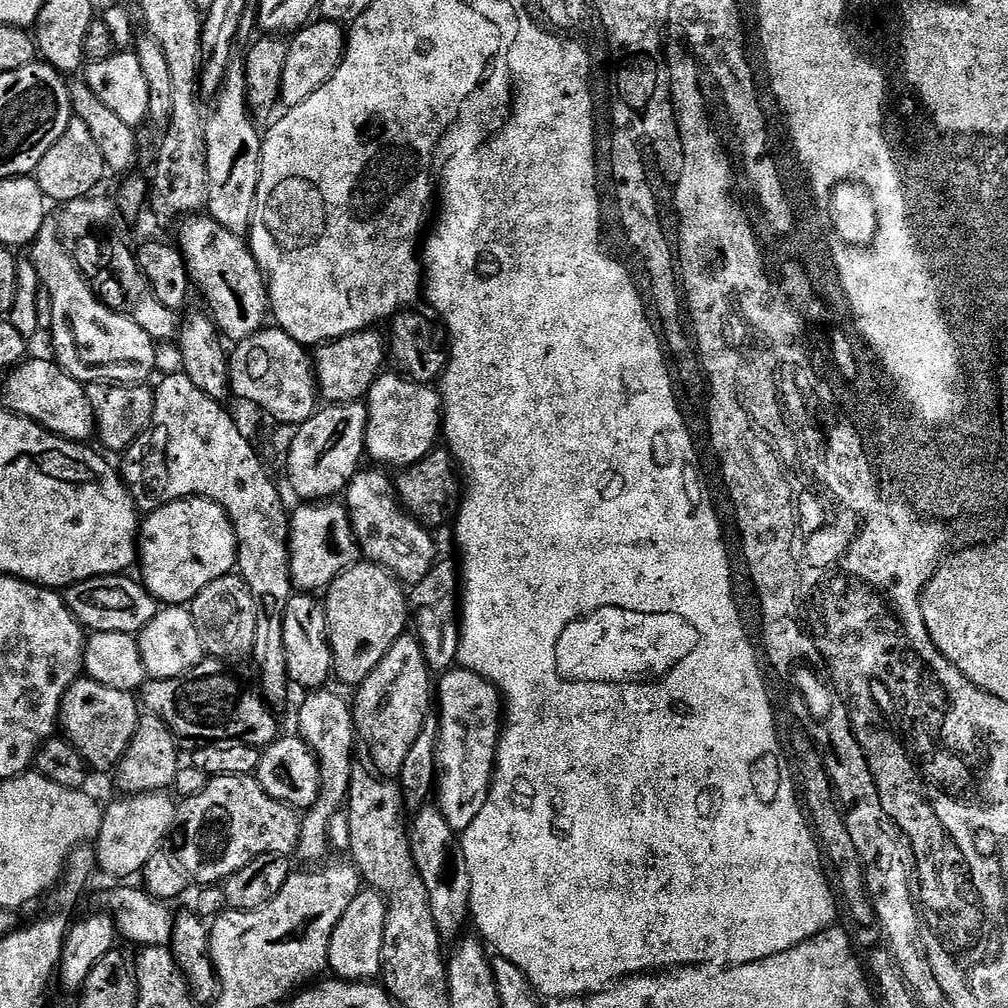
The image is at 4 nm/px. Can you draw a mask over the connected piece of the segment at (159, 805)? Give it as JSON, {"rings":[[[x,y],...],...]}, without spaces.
{"rings":[[[159,792],[124,794],[103,809],[100,817],[100,833],[94,841],[96,863],[99,871],[108,876],[132,876],[143,873],[150,854],[154,854],[173,831],[177,805],[171,795]]]}

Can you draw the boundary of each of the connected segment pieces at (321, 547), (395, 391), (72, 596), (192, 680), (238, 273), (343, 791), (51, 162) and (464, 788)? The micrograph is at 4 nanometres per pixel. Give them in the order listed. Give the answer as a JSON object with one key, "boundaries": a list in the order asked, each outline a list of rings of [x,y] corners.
{"boundaries":[[[[304,502],[297,512],[290,516],[290,570],[292,582],[297,589],[312,594],[328,585],[346,568],[354,563],[354,537],[352,520],[348,517],[347,507],[340,502]]],[[[381,374],[370,386],[366,397],[368,425],[364,451],[377,460],[373,460],[377,465],[393,464],[396,470],[403,470],[426,458],[437,447],[442,436],[444,404],[432,384],[422,384],[404,374],[395,375]]],[[[131,575],[95,576],[89,580],[79,580],[63,589],[64,605],[81,628],[93,632],[130,632],[138,634],[152,621],[158,611],[158,601],[149,593],[139,579],[131,580]]],[[[212,662],[209,668],[193,668],[188,675],[178,678],[148,680],[142,689],[143,707],[151,715],[166,722],[169,730],[181,741],[237,740],[257,746],[271,744],[278,736],[276,716],[264,699],[264,693],[255,683],[247,684],[246,681],[239,680],[220,664],[223,663]]],[[[193,214],[180,226],[178,247],[188,263],[188,274],[193,285],[198,292],[200,288],[212,307],[210,315],[216,321],[217,328],[232,342],[239,342],[259,332],[270,316],[268,282],[245,237],[236,236],[204,214]]],[[[312,690],[300,704],[300,732],[299,739],[303,740],[312,753],[316,756],[316,761],[320,763],[320,793],[312,804],[312,807],[303,813],[300,821],[300,847],[298,856],[304,860],[323,861],[324,855],[328,852],[328,827],[332,824],[332,815],[336,812],[336,807],[343,805],[348,799],[348,787],[352,783],[354,765],[352,765],[352,743],[357,743],[356,723],[352,720],[352,705],[346,699],[343,700],[336,692],[329,690]]],[[[73,119],[66,126],[62,138],[46,150],[46,158],[38,162],[34,179],[36,185],[42,190],[42,194],[49,201],[57,200],[60,206],[68,204],[72,200],[82,200],[91,197],[97,191],[96,188],[106,177],[106,165],[102,158],[102,150],[98,150],[98,142],[90,135],[90,126],[86,122]]],[[[453,666],[439,677],[434,688],[438,697],[438,738],[436,739],[436,777],[434,779],[435,807],[440,809],[442,818],[450,822],[450,826],[458,834],[464,833],[478,818],[478,810],[488,797],[488,788],[492,785],[492,770],[496,767],[496,745],[500,742],[502,731],[502,697],[500,689],[489,680],[482,678],[468,668]]]]}

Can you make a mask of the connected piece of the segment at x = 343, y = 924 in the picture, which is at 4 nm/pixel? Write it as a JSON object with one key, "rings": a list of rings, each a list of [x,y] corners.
{"rings":[[[361,890],[352,899],[350,906],[346,906],[346,914],[342,914],[330,938],[328,968],[333,977],[368,982],[381,975],[382,938],[386,934],[387,913],[388,901],[379,892],[371,890]]]}

